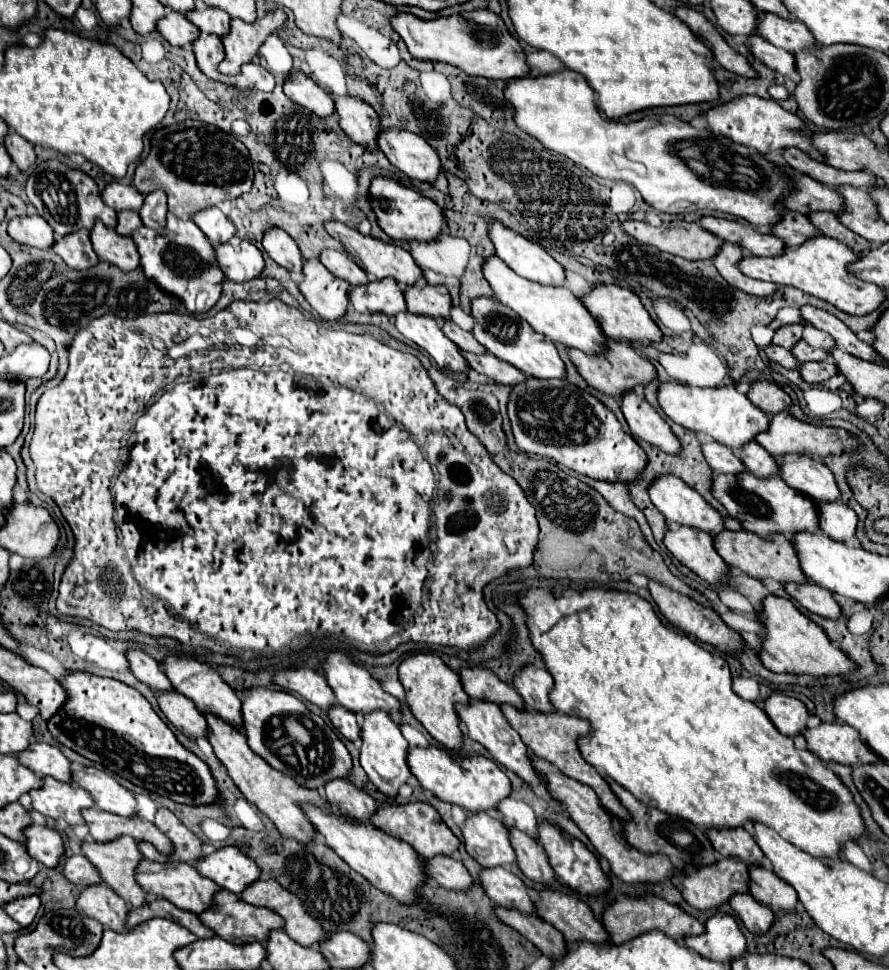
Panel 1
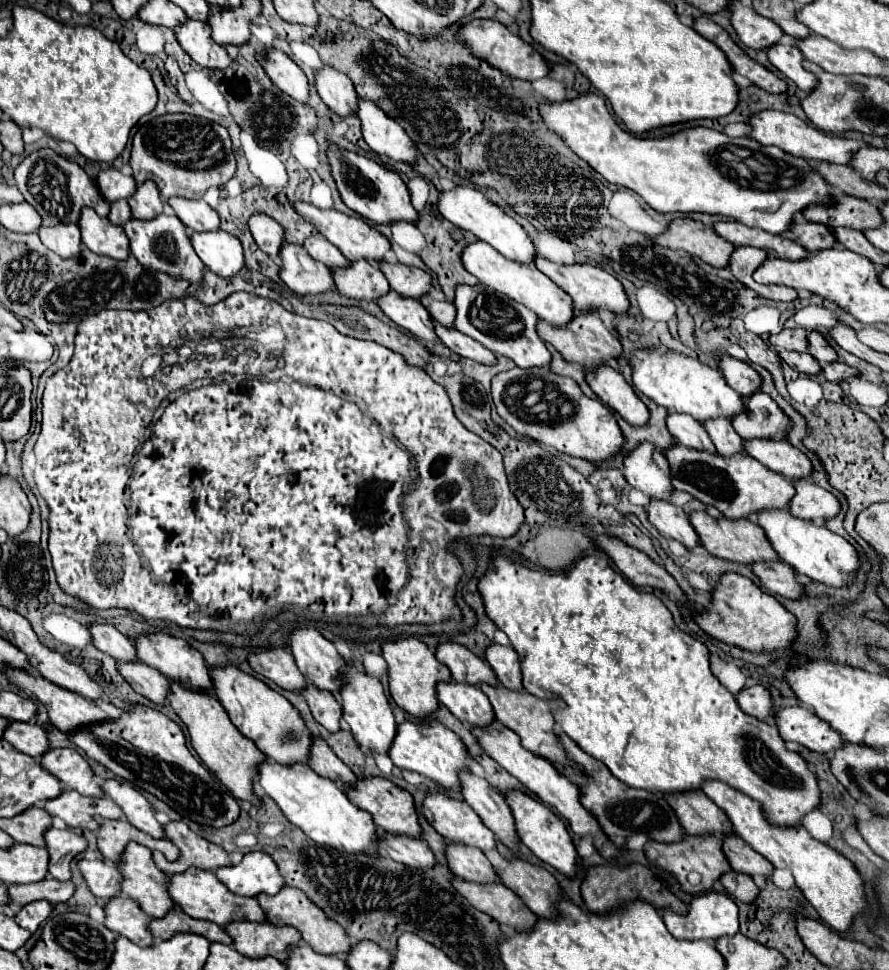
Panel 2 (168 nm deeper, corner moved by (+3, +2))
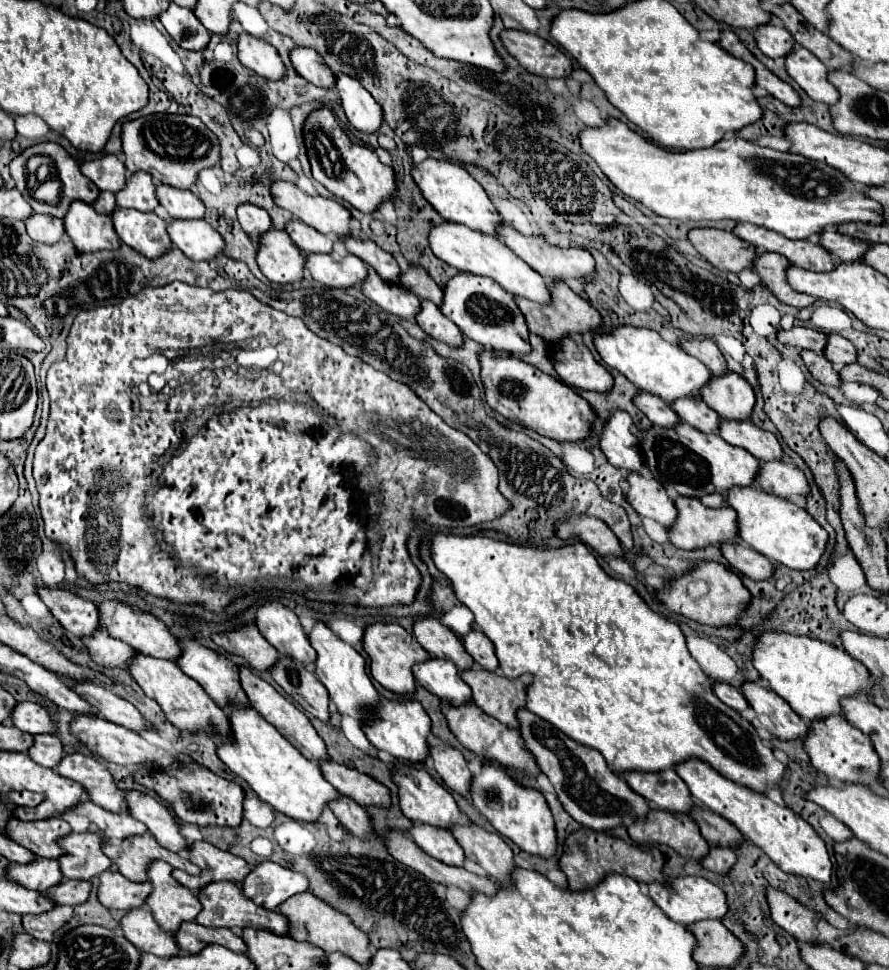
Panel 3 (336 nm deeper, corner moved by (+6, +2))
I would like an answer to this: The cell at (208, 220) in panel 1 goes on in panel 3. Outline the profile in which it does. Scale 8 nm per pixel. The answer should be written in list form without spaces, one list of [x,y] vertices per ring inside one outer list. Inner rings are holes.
[[[167,185],[157,187],[157,199],[171,219],[203,219],[205,205],[191,191],[179,191]]]

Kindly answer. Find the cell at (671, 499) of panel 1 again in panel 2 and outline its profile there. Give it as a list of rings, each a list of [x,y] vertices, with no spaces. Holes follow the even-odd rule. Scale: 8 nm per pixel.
[[[648,441],[636,445],[624,457],[624,479],[650,499],[670,499],[674,491],[668,479],[666,457]]]

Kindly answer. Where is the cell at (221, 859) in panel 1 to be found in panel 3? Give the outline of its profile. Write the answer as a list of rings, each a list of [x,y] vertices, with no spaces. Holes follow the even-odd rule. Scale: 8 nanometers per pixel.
[[[261,861],[243,881],[239,881],[239,887],[247,899],[255,901],[255,905],[275,911],[291,895],[307,891],[307,877],[289,871],[279,863]]]

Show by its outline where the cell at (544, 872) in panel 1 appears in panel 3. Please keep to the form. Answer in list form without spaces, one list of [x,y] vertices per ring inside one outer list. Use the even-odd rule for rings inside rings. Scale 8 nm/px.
[[[431,745],[431,759],[435,761],[437,773],[441,775],[441,779],[451,791],[457,791],[461,795],[471,793],[473,773],[469,771],[465,757],[457,749],[447,745],[441,745],[441,747]]]

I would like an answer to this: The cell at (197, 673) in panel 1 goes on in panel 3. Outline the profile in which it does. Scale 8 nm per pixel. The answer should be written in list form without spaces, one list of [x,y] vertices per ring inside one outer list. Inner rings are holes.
[[[105,601],[99,607],[99,617],[101,617],[103,629],[107,629],[111,633],[111,637],[119,637],[119,639],[127,641],[127,645],[131,645],[137,653],[157,657],[157,659],[169,659],[169,661],[177,661],[181,657],[179,641],[169,633],[165,623],[161,623],[159,619],[155,619],[149,613],[141,613],[139,609],[133,609],[119,601]]]

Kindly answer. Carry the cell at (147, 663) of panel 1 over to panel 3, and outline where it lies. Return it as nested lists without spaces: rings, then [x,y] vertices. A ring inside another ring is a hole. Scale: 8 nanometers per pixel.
[[[39,589],[39,597],[51,609],[55,619],[79,639],[89,637],[101,627],[99,609],[91,601],[85,601],[63,589]]]

